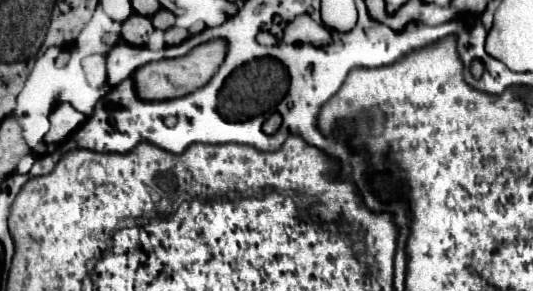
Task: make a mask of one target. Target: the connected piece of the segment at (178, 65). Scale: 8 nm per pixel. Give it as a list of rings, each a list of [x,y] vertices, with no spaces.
[[[213,40],[213,42],[207,42],[207,44],[193,48],[187,56],[173,58],[173,60],[149,62],[133,74],[135,92],[145,102],[161,102],[161,100],[173,100],[173,98],[187,96],[211,80],[211,76],[221,66],[223,58],[225,58],[225,42]]]

